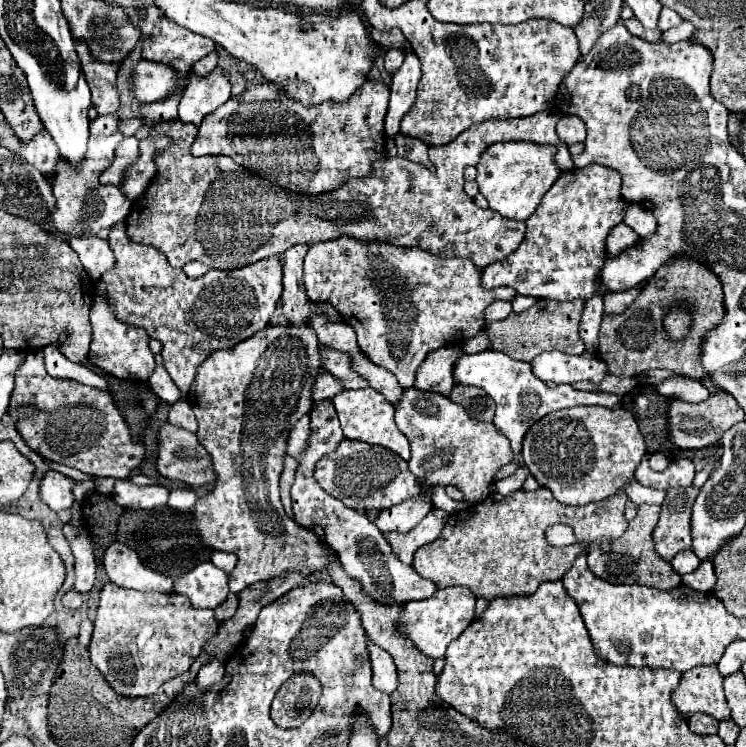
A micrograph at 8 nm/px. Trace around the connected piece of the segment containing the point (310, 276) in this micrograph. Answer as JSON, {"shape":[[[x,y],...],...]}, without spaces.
{"shape":[[[349,236],[313,244],[305,256],[305,288],[313,302],[331,302],[343,320],[357,332],[361,352],[377,366],[389,370],[401,388],[415,384],[415,372],[429,352],[439,346],[461,346],[485,328],[483,310],[495,300],[513,300],[513,288],[481,288],[481,272],[471,260],[431,256],[421,248],[399,248],[385,242],[357,242]]]}

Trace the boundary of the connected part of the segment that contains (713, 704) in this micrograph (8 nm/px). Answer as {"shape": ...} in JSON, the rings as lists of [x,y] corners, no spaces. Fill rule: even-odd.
{"shape":[[[715,664],[683,672],[679,688],[671,692],[671,702],[685,720],[697,712],[713,718],[729,718],[727,700],[723,696],[723,676]]]}

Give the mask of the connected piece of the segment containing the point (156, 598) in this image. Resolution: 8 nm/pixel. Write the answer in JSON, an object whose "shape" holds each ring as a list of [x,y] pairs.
{"shape":[[[107,582],[99,596],[89,656],[119,696],[155,694],[163,682],[191,668],[203,644],[219,628],[213,610],[195,610],[185,596],[175,592],[137,592]]]}

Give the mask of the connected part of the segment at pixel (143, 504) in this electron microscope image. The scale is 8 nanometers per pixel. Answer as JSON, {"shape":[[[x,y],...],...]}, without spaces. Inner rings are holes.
{"shape":[[[117,480],[113,500],[121,508],[158,508],[166,505],[169,491],[160,485],[135,486],[129,480]]]}

